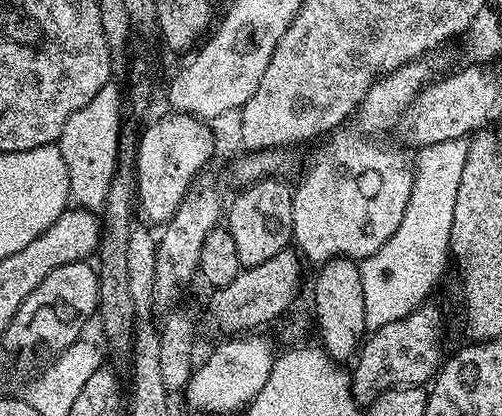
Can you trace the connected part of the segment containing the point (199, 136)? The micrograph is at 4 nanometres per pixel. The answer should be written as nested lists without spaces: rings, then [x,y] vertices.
[[[169,113],[159,123],[141,132],[138,140],[136,168],[136,207],[147,224],[165,225],[180,209],[188,189],[203,174],[206,162],[214,151],[214,135],[209,122],[195,115]]]

